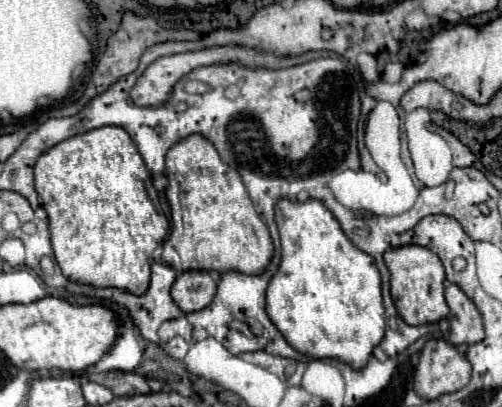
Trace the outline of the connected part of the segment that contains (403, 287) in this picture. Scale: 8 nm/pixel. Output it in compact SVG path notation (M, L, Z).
M400 246L400 248L388 248L384 252L384 262L390 270L390 284L392 284L392 300L396 304L398 314L406 324L426 324L426 322L438 322L440 318L446 318L450 314L446 300L444 300L444 266L440 258L424 248L424 246Z

